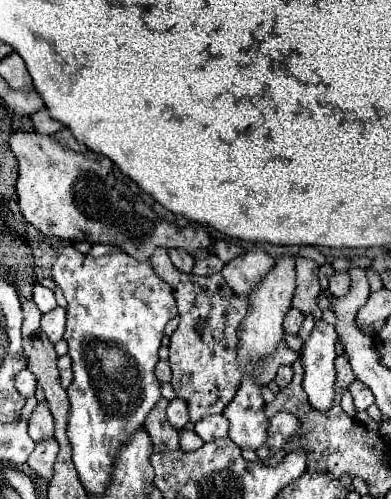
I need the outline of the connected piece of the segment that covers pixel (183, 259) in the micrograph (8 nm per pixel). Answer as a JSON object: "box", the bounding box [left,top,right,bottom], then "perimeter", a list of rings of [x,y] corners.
{"box":[176,249,194,273],"perimeter":[[[178,249],[178,251],[176,251],[176,269],[184,271],[184,273],[190,273],[190,271],[192,271],[192,265],[194,265],[194,257],[188,255],[186,251]]]}

